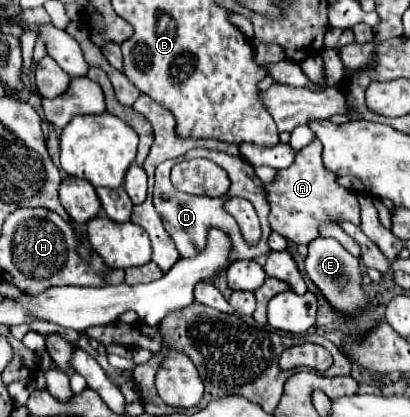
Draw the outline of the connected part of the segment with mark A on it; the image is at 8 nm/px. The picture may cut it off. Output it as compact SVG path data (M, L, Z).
M313 140L309 146L301 148L295 156L295 162L285 168L279 170L277 178L273 184L265 186L269 204L271 204L271 214L269 214L269 224L271 230L279 232L281 236L285 236L287 240L299 242L299 244L309 244L313 238L319 236L317 226L321 220L333 220L333 218L343 218L349 220L353 224L359 224L359 202L357 196L347 190L341 188L335 182L335 174L331 174L329 170L325 170L323 162L321 162L321 142Z

